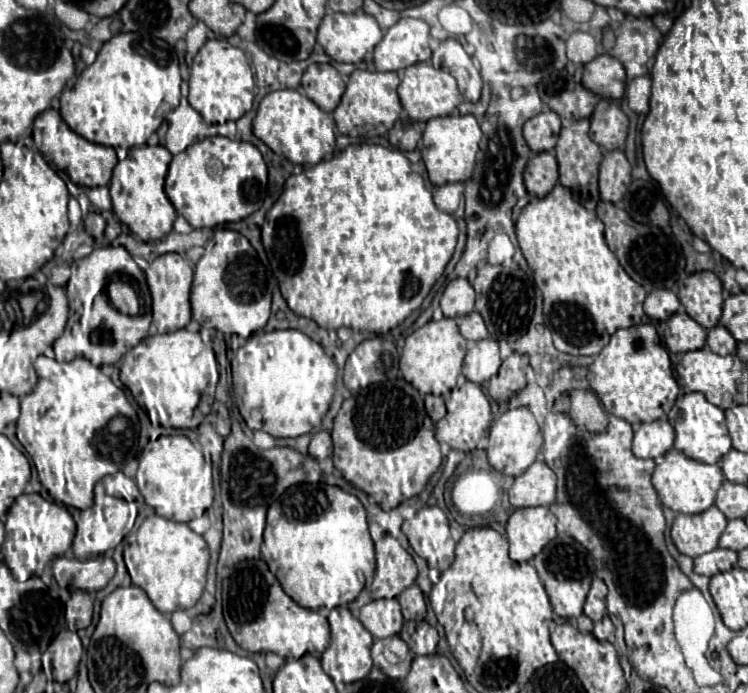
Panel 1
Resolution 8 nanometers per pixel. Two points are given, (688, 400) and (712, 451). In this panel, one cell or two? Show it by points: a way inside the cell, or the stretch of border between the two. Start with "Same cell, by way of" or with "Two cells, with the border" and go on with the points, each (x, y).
Same cell, by way of (691, 423)

